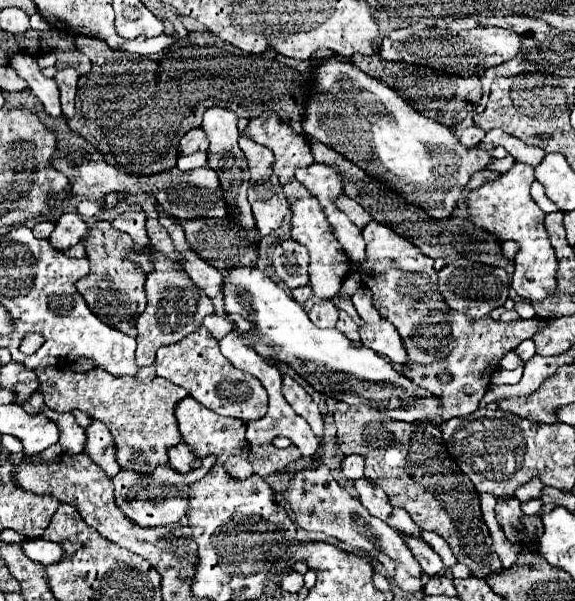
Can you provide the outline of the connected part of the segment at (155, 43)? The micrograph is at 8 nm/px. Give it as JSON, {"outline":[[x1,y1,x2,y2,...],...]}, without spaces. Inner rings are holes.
{"outline":[[162,34,157,37,148,38,143,42,136,39,129,40,127,44,121,48,121,51,133,52,145,56,168,50,175,42,175,37]]}

